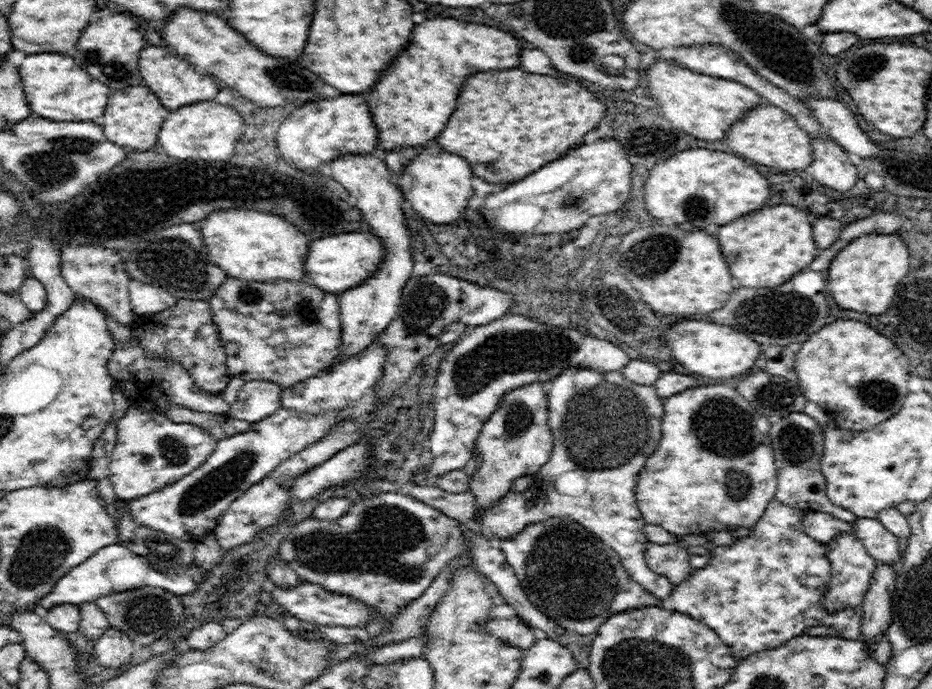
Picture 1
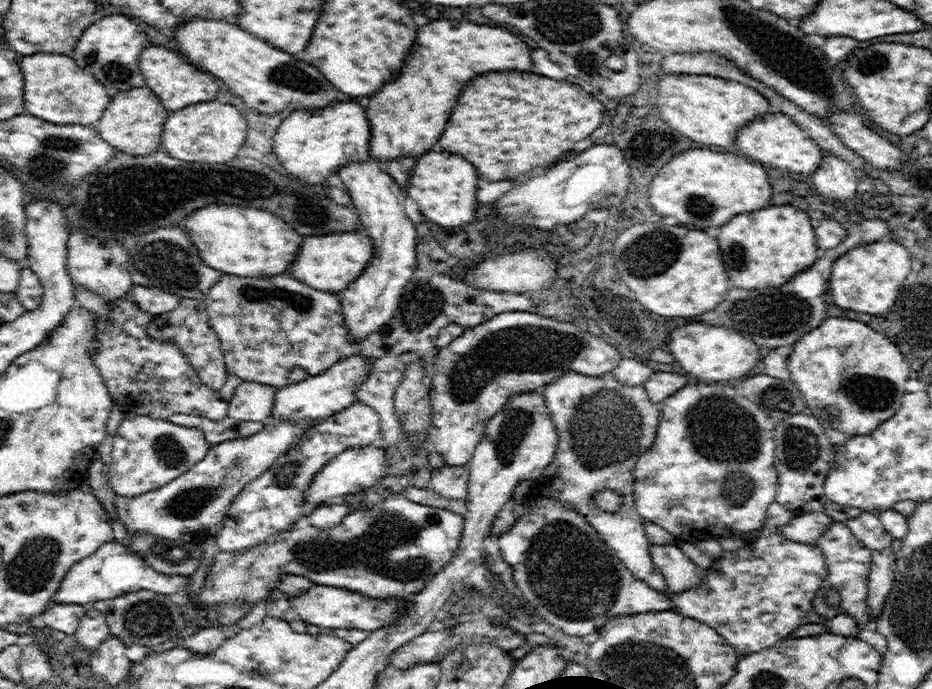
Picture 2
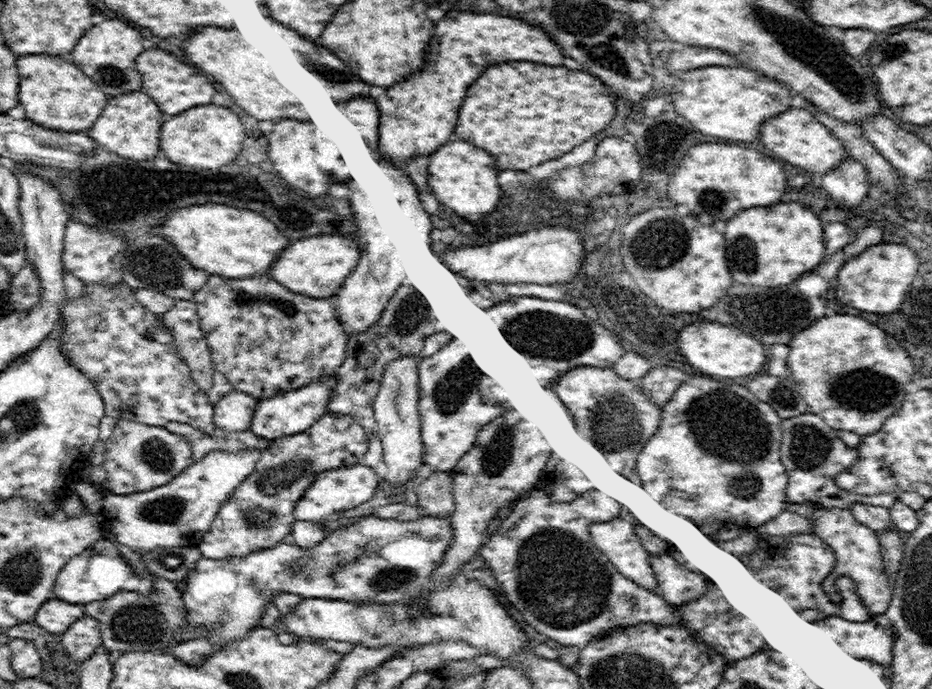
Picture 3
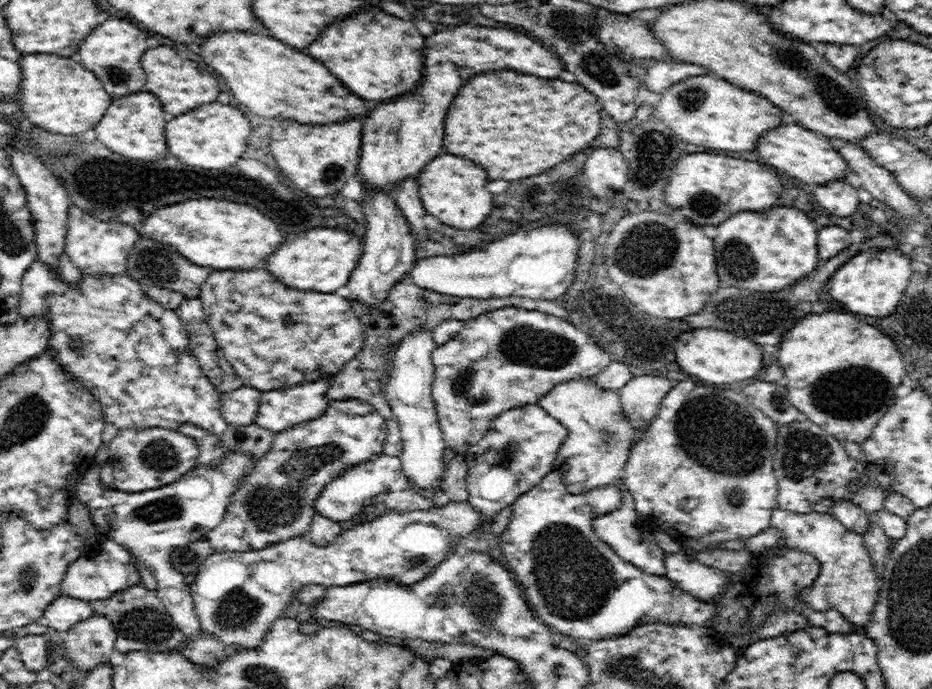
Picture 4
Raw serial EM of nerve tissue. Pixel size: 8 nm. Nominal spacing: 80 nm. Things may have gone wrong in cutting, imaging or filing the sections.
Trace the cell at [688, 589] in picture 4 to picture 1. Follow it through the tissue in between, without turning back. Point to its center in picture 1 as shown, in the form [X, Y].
[673, 561]

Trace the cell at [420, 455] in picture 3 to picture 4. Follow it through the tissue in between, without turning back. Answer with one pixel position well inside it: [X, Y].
[409, 390]

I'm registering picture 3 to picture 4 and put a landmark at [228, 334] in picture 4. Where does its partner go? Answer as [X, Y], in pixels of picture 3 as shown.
[219, 339]

